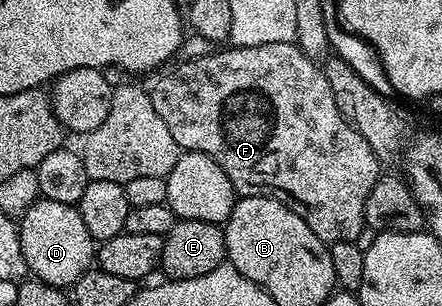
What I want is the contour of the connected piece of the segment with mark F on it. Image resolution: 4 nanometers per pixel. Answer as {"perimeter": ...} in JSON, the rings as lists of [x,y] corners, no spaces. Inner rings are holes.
{"perimeter":[[[278,42],[277,44],[257,44],[256,46],[236,45],[234,47],[235,50],[223,49],[227,48],[216,49],[214,52],[205,56],[201,56],[200,58],[180,61],[180,66],[172,65],[170,67],[170,69],[172,68],[172,70],[169,71],[168,74],[161,75],[160,78],[156,80],[155,87],[150,87],[149,93],[151,95],[151,99],[153,100],[153,108],[157,108],[157,116],[161,116],[161,120],[165,120],[165,125],[168,126],[169,133],[172,134],[173,140],[177,140],[180,151],[204,154],[205,156],[209,156],[217,164],[221,164],[221,168],[225,172],[225,176],[229,176],[229,180],[233,184],[236,195],[242,196],[244,198],[258,198],[264,192],[273,192],[273,196],[277,199],[277,201],[283,202],[293,212],[297,212],[297,216],[301,216],[301,220],[305,220],[305,224],[309,224],[309,228],[313,228],[313,232],[322,242],[328,244],[333,242],[354,242],[356,236],[359,235],[359,233],[361,233],[363,229],[365,229],[365,223],[363,220],[363,217],[365,216],[365,200],[369,196],[369,192],[373,188],[373,184],[376,182],[376,180],[378,180],[380,176],[381,163],[379,161],[379,157],[373,152],[373,148],[369,148],[369,144],[367,143],[367,141],[363,139],[362,136],[360,136],[360,134],[355,131],[355,129],[352,128],[350,122],[347,121],[347,117],[345,117],[345,115],[337,108],[337,104],[333,100],[333,88],[329,88],[329,80],[326,76],[324,76],[320,63],[308,57],[307,53],[305,53],[300,46],[295,45],[294,42]]]}

